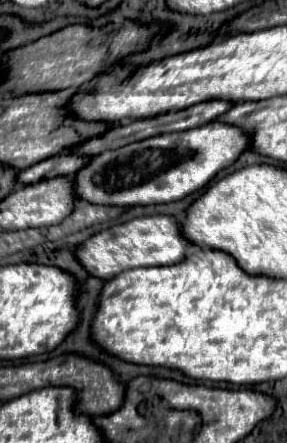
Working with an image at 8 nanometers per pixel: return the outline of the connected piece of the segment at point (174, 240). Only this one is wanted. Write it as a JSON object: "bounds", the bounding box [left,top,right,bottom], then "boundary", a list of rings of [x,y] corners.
{"bounds":[76,215,190,279],"boundary":[[[154,215],[154,217],[138,217],[110,229],[104,229],[82,245],[76,247],[76,259],[86,269],[88,275],[98,279],[112,279],[114,275],[136,269],[136,267],[164,267],[174,265],[176,261],[184,259],[184,249],[190,247],[180,233],[180,223],[168,215]]]}

